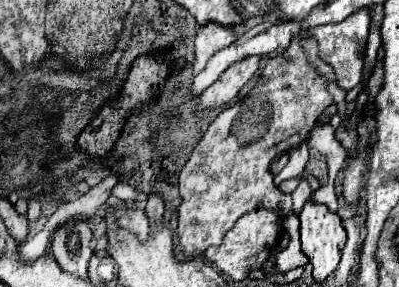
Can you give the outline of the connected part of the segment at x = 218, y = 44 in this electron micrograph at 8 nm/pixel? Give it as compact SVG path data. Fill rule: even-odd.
M208 23L208 25L202 25L198 29L198 35L196 35L196 63L194 63L194 73L200 73L208 59L218 53L220 49L228 47L232 41L236 41L238 33L228 27L228 25L220 25L220 23Z

